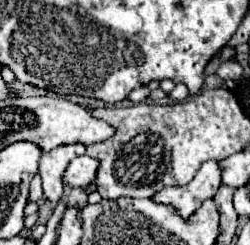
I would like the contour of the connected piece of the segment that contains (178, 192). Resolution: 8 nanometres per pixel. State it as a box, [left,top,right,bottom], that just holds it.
[150,160,220,218]

